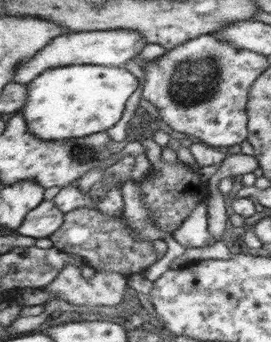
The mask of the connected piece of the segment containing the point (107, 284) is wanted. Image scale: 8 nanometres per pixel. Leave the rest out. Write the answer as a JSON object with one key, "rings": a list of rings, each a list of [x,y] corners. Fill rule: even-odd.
{"rings":[[[67,264],[63,271],[44,289],[57,295],[73,305],[108,305],[121,307],[125,303],[125,289],[129,286],[129,277],[121,273],[95,272],[91,278],[83,277],[81,266],[77,264]]]}

